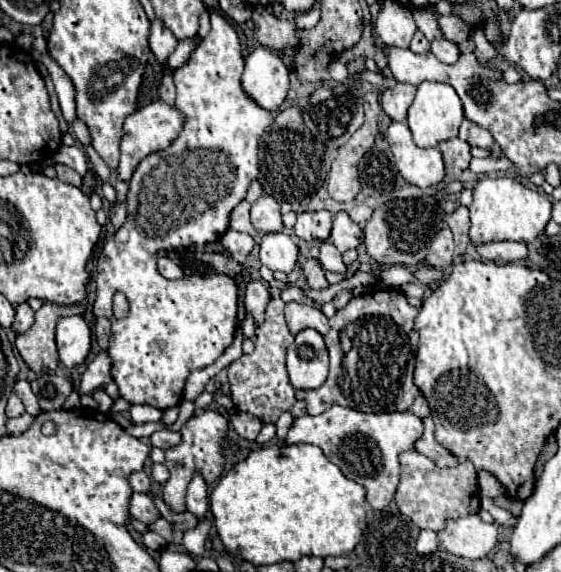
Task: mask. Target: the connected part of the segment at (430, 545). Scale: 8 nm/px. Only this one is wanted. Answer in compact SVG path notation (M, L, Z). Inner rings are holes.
M422 531L418 537L418 543L416 543L418 555L428 555L436 549L438 549L438 535L434 531Z

